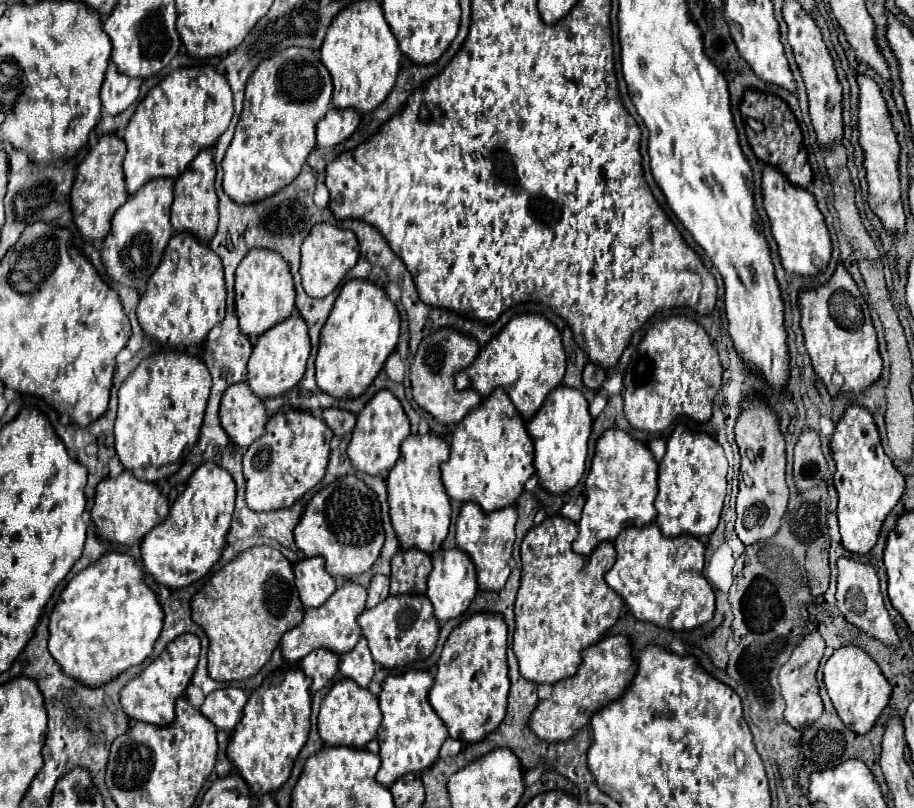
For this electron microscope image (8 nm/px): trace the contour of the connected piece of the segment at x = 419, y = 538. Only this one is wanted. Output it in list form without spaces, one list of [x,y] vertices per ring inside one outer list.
[[[435,434],[409,436],[401,444],[401,458],[387,476],[391,524],[403,550],[417,548],[433,554],[441,548],[451,524],[451,504],[441,482],[441,464],[449,458],[449,446]]]

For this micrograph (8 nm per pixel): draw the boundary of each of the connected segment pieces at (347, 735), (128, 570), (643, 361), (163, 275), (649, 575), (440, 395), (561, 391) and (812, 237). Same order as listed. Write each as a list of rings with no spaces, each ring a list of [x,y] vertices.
[[[343,678],[325,696],[317,720],[319,720],[319,736],[325,746],[351,746],[363,750],[367,742],[375,738],[381,726],[379,700],[369,692],[369,688],[361,688],[355,680]]]
[[[117,552],[101,556],[101,560],[81,570],[65,586],[65,590],[59,596],[59,604],[55,604],[55,610],[51,612],[49,652],[67,676],[73,676],[77,682],[89,688],[103,686],[109,680],[115,680],[127,668],[141,664],[153,652],[153,644],[163,628],[163,610],[157,602],[157,596],[143,582],[143,576],[151,574],[145,570],[143,558],[141,562],[142,567],[139,567],[131,556]]]
[[[671,316],[665,320],[653,322],[647,330],[645,338],[637,346],[625,374],[625,416],[629,424],[643,432],[661,432],[665,430],[677,416],[689,416],[695,422],[707,422],[711,418],[713,398],[721,388],[721,362],[715,346],[711,344],[703,326],[685,316]]]
[[[185,232],[175,234],[169,240],[169,248],[165,250],[165,256],[157,272],[151,276],[147,284],[147,290],[137,308],[137,318],[145,336],[157,340],[163,347],[184,350],[191,344],[201,344],[211,332],[211,328],[221,324],[221,320],[225,318],[225,280],[221,258],[207,244],[201,244],[197,238]]]
[[[651,522],[641,528],[623,528],[613,544],[617,562],[605,574],[605,580],[625,600],[637,620],[671,630],[693,630],[713,618],[715,594],[703,576],[705,544],[699,538],[687,534],[667,538],[659,526]]]
[[[443,328],[431,332],[425,342],[419,344],[419,350],[411,364],[411,386],[413,386],[413,400],[427,410],[439,424],[457,424],[469,408],[475,408],[481,402],[479,392],[475,390],[455,390],[453,376],[467,368],[479,352],[479,342],[471,336],[465,336],[453,328]]]
[[[557,386],[553,392],[549,392],[549,396],[545,398],[545,404],[539,408],[533,420],[527,422],[527,432],[535,446],[535,452],[533,452],[535,476],[539,478],[539,484],[549,494],[555,494],[555,496],[565,494],[583,476],[585,458],[587,458],[587,440],[593,426],[593,418],[589,416],[587,406],[589,404],[579,390]]]
[[[765,166],[761,176],[763,208],[771,220],[771,232],[779,246],[779,258],[787,274],[815,276],[823,270],[831,258],[831,238],[823,220],[823,214],[817,208],[815,196],[807,188],[791,184],[783,172],[775,166]]]

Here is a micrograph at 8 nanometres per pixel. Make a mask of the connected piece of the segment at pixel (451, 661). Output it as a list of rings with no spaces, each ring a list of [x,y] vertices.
[[[475,614],[449,634],[437,664],[429,702],[445,722],[451,738],[461,742],[479,742],[497,730],[505,718],[509,686],[507,624],[501,614]]]

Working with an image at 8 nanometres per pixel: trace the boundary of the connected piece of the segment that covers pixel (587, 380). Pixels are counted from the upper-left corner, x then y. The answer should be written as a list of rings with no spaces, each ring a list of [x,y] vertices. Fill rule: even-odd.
[[[589,362],[585,366],[585,370],[583,370],[583,384],[589,390],[599,390],[603,386],[605,378],[607,378],[607,372],[601,366],[597,366],[597,364],[591,364]]]

